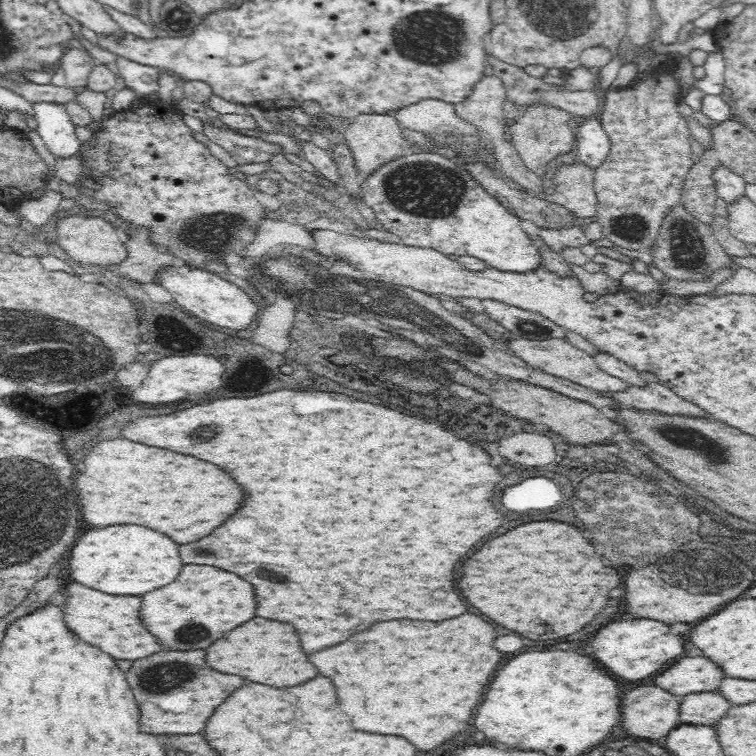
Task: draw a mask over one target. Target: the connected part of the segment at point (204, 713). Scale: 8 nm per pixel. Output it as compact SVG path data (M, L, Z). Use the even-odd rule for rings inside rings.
M161 650L156 654L132 660L130 668L124 672L124 680L128 683L140 710L140 730L146 734L179 735L200 732L214 706L220 704L232 690L242 684L242 678L238 676L208 670L208 666L204 666L202 650ZM208 684L218 684L218 690L202 688Z

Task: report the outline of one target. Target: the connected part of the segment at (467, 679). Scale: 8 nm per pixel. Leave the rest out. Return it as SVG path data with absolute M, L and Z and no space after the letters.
M460 614L444 622L376 622L368 630L362 630L336 646L310 654L308 662L318 674L332 680L338 706L356 730L402 736L416 750L432 750L442 740L454 736L478 706L484 686L500 664L500 652L490 646L496 636L496 630L474 614Z

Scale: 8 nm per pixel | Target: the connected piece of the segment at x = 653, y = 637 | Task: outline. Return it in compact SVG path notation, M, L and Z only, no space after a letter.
M628 620L610 622L602 626L590 640L592 658L614 678L622 680L646 679L665 668L664 664L674 662L678 654L683 654L682 638L678 634L668 634L668 626L656 620Z

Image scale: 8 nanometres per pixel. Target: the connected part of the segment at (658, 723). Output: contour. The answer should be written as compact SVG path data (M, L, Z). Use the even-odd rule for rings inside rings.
M642 685L626 690L620 700L620 724L624 734L657 742L679 722L679 698L654 685Z

